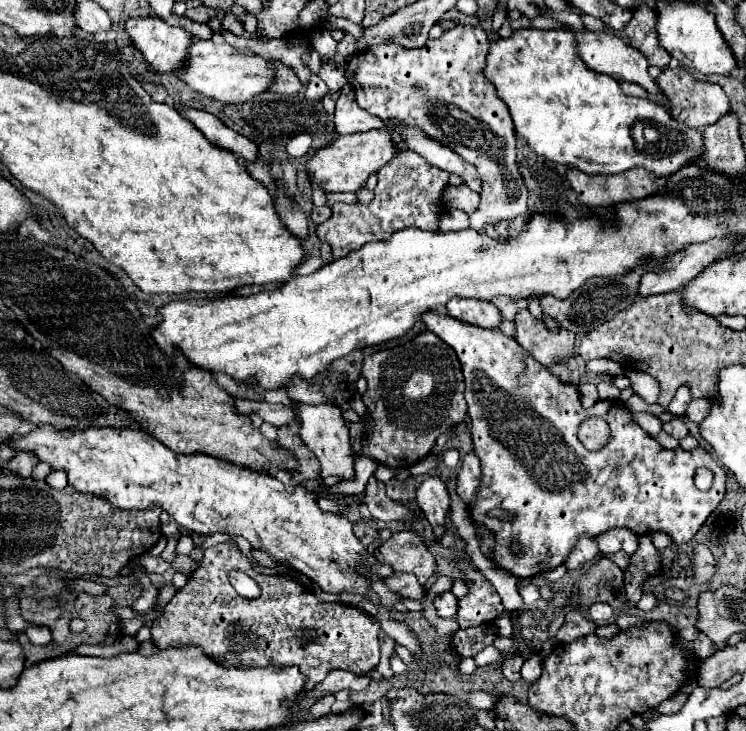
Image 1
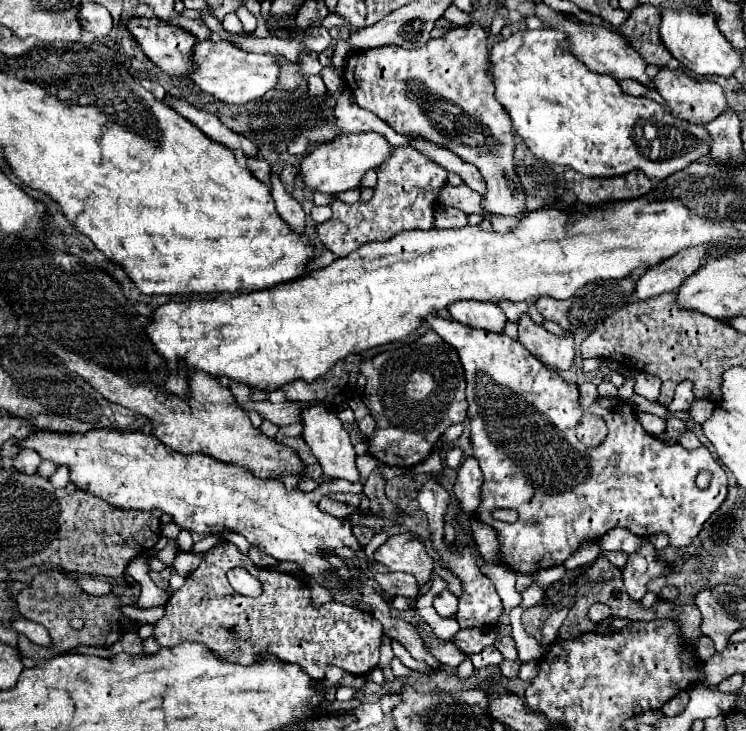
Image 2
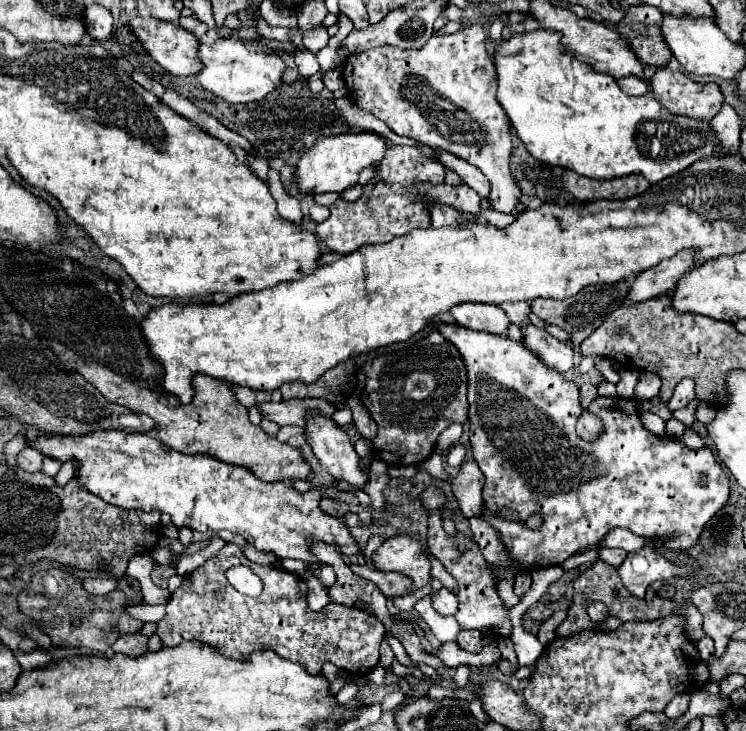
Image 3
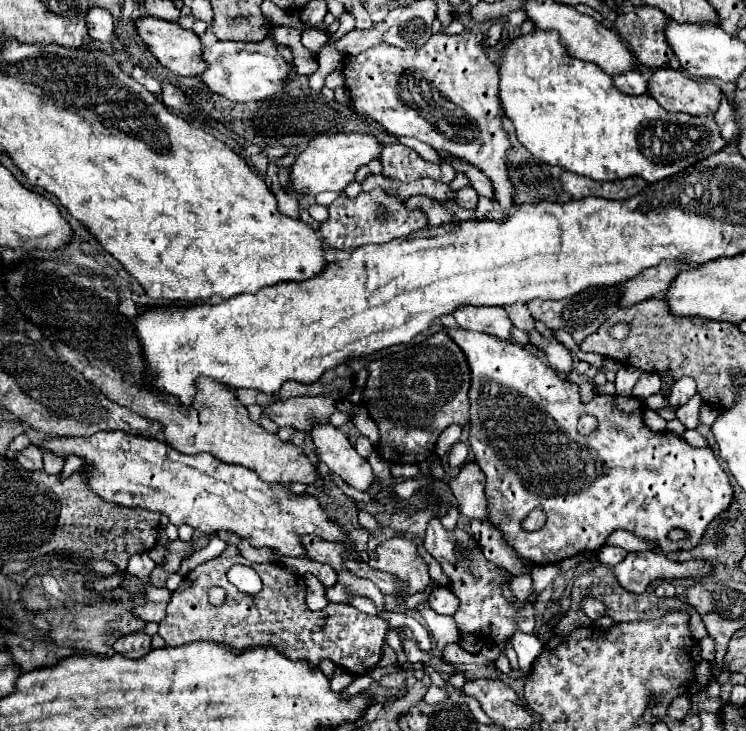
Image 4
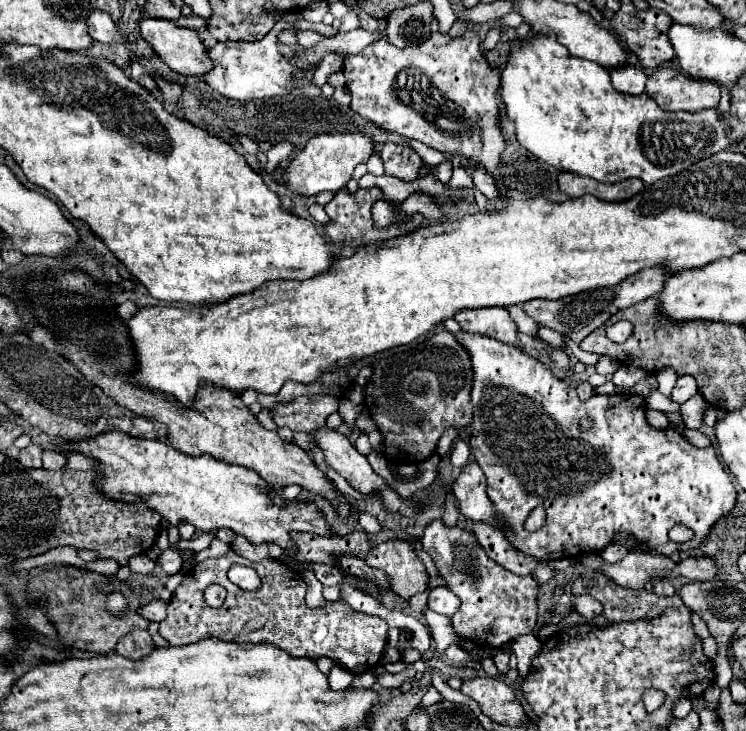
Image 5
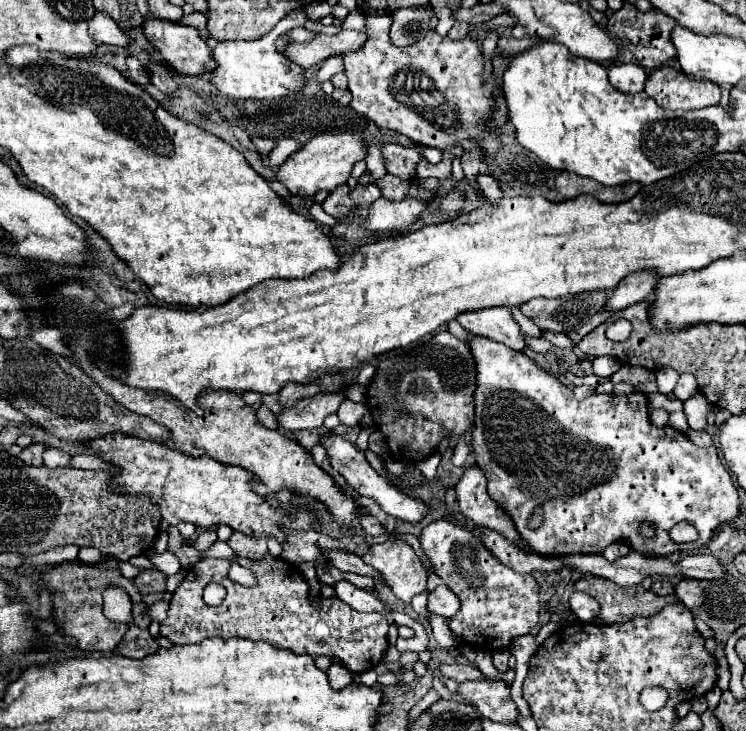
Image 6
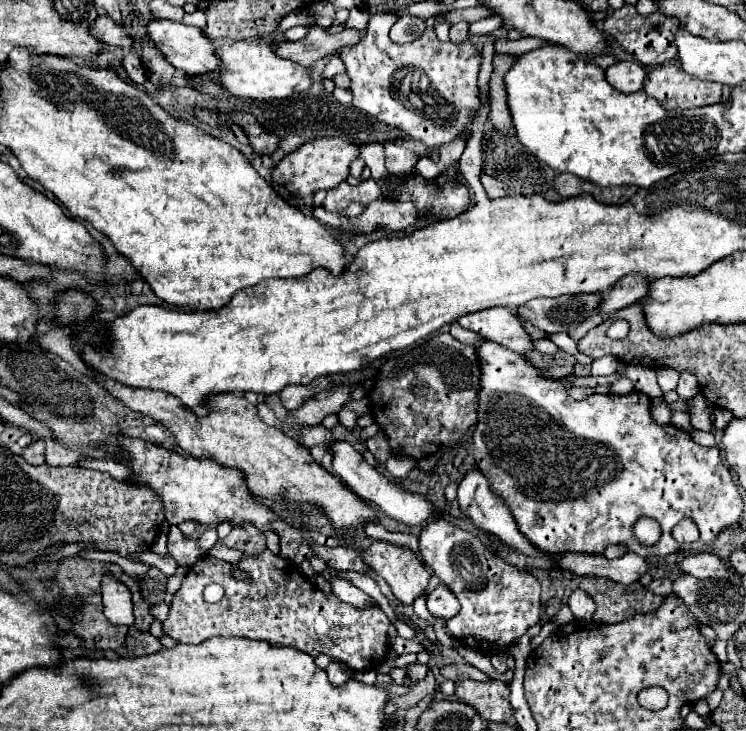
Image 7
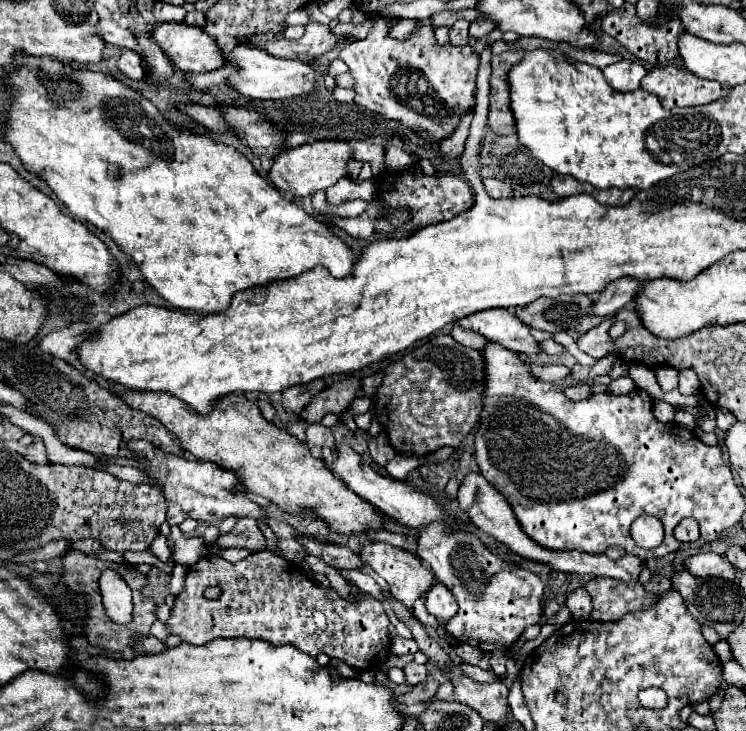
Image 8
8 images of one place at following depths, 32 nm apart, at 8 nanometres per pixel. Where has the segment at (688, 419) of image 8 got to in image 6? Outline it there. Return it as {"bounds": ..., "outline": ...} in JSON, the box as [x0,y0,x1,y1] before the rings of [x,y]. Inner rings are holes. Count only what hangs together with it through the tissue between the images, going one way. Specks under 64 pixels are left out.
{"bounds":[669,411,690,432],"outline":[[[683,411],[671,413],[669,425],[676,428],[677,430],[680,430],[681,432],[686,432],[690,429]]]}

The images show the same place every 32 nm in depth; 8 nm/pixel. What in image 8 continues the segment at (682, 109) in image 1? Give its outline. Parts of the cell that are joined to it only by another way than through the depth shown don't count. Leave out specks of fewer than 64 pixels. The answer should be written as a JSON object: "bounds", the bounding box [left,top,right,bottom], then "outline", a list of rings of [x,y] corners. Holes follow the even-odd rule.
{"bounds":[642,64,722,108],"outline":[[[676,64],[656,66],[642,80],[642,90],[660,98],[664,108],[686,108],[716,102],[722,96],[722,86],[712,80],[700,80],[686,68]]]}

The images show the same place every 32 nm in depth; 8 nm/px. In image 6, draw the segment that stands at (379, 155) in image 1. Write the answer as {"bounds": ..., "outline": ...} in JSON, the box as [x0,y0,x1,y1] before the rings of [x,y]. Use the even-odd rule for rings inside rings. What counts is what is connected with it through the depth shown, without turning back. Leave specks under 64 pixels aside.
{"bounds":[276,134,368,196],"outline":[[[322,134],[310,138],[306,146],[294,152],[276,172],[276,178],[296,196],[314,196],[320,190],[332,192],[334,188],[348,182],[352,166],[366,158],[368,144],[360,134]]]}

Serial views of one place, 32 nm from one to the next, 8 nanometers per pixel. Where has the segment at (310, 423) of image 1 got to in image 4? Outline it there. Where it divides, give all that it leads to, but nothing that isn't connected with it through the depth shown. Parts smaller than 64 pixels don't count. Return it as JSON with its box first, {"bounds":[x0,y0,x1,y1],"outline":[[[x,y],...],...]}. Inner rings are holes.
{"bounds":[308,422,374,490],"outline":[[[324,422],[316,424],[316,428],[312,428],[308,436],[314,442],[316,456],[328,466],[330,472],[340,476],[356,490],[368,490],[368,486],[374,482],[372,468],[368,460],[354,450],[342,430],[338,430],[330,422]]]}

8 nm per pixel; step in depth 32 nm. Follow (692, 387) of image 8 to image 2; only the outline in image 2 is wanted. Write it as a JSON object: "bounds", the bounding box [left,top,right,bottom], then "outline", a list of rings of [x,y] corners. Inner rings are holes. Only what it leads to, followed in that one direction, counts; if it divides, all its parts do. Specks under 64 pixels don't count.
{"bounds":[668,382,694,412],"outline":[[[682,382],[680,388],[676,388],[674,400],[670,402],[668,410],[670,412],[682,412],[688,410],[688,406],[694,402],[694,394],[692,394],[692,384],[690,382]]]}

